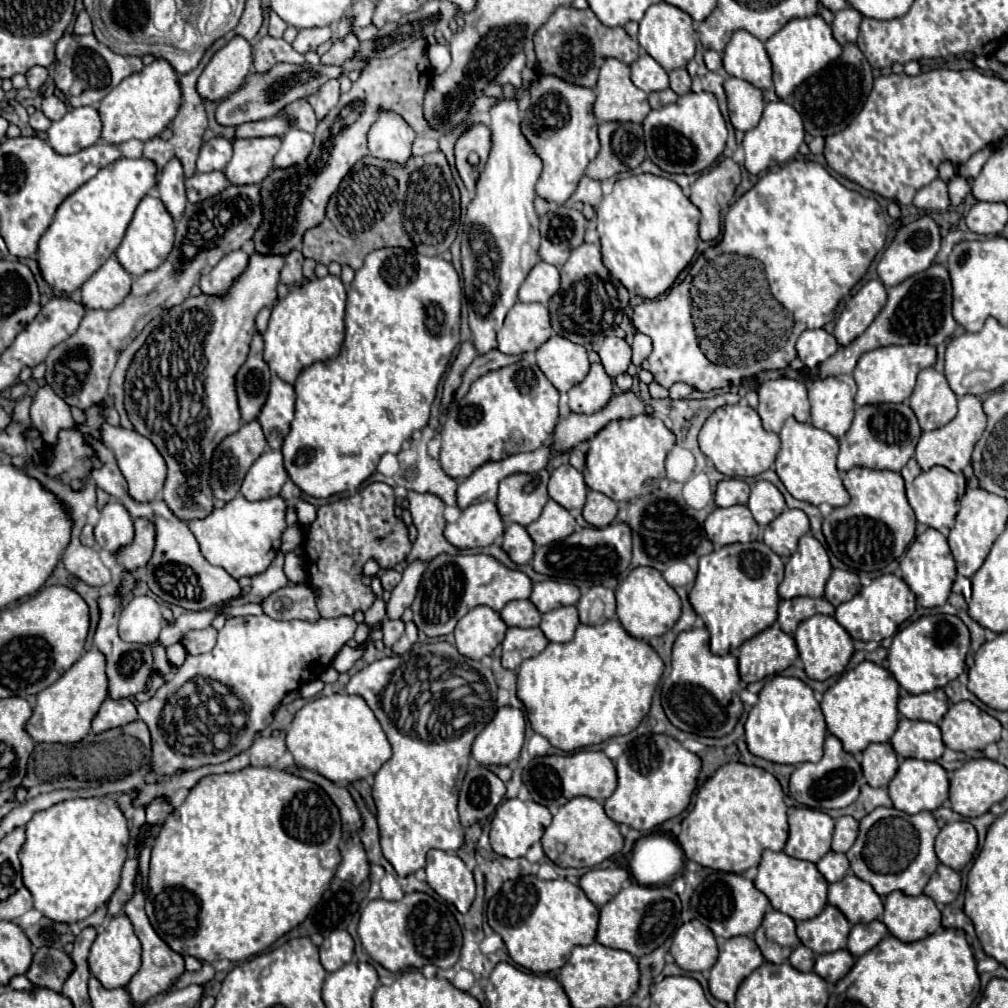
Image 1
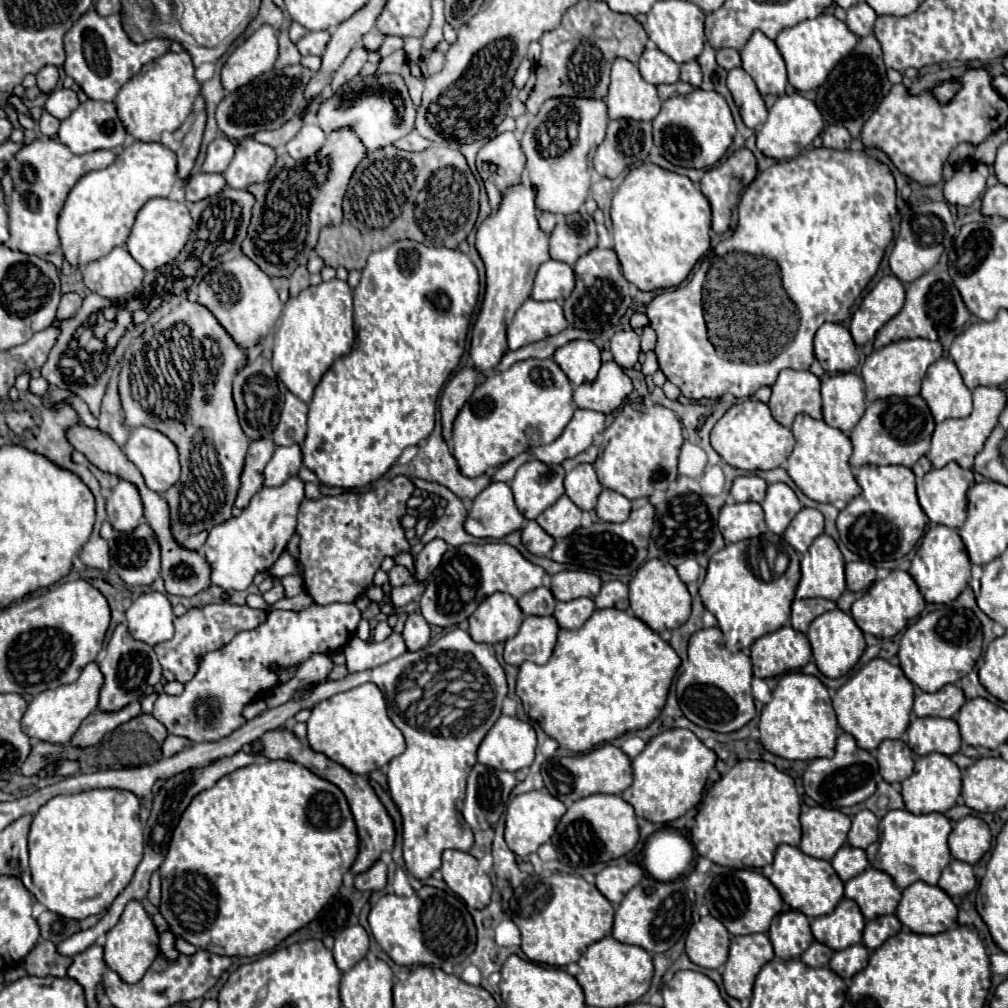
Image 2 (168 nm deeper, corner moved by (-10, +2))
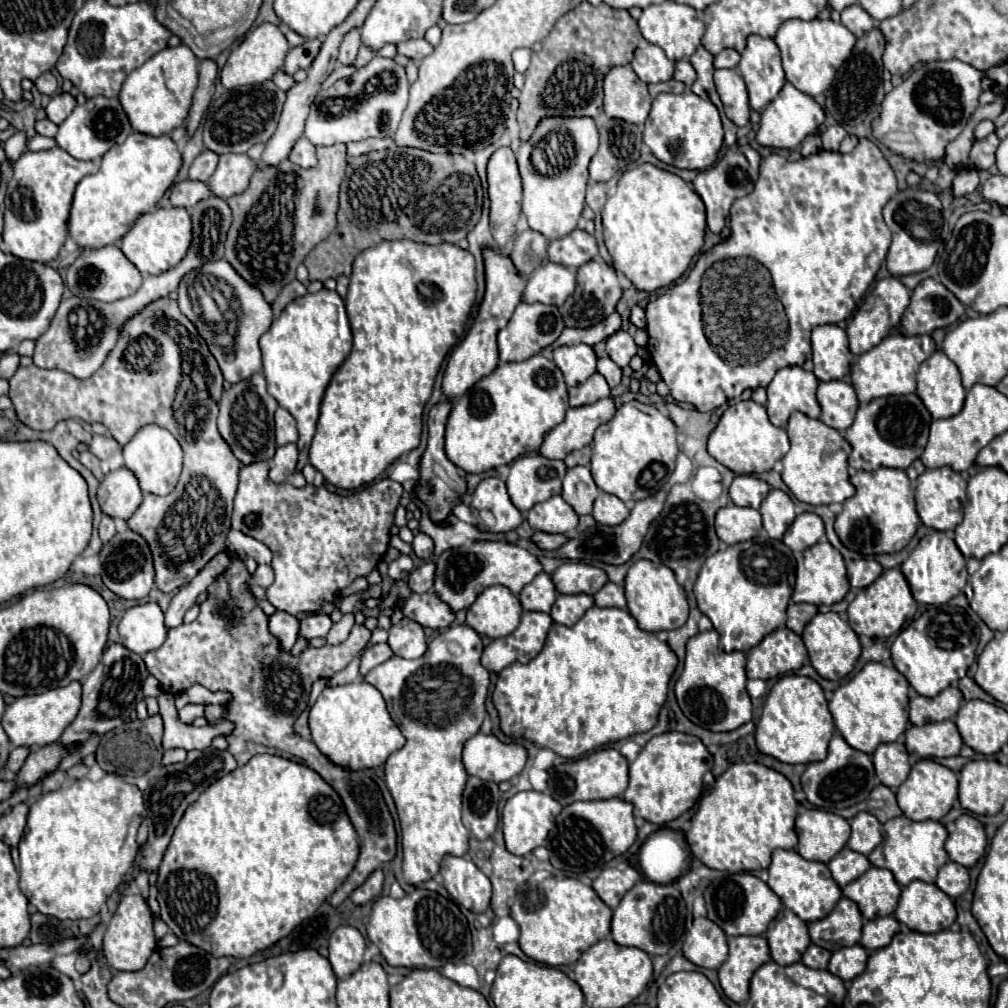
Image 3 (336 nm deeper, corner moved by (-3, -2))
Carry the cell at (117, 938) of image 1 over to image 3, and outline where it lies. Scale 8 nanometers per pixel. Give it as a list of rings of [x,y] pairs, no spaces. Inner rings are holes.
[[[124,894],[104,934],[104,946],[102,946],[104,958],[108,960],[110,968],[118,972],[136,972],[144,968],[154,948],[156,948],[156,936],[152,930],[152,914],[148,904],[140,894]]]

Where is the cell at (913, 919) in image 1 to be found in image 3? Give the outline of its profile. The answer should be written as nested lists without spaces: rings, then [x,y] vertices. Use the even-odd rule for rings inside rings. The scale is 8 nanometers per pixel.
[[[914,880],[902,888],[894,918],[910,930],[932,934],[948,930],[954,924],[956,908],[936,884]]]

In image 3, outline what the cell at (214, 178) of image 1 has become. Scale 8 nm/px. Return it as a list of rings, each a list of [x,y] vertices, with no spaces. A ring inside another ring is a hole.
[[[184,180],[172,186],[170,190],[170,202],[172,206],[180,206],[180,208],[190,208],[194,204],[198,204],[200,200],[208,198],[212,194],[212,190],[208,190],[208,186],[204,182],[194,182],[194,180]]]

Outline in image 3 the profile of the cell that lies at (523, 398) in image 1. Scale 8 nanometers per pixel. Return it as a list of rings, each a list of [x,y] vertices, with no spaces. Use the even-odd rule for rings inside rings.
[[[534,354],[524,362],[502,364],[454,400],[446,424],[448,460],[470,474],[512,464],[516,458],[540,448],[544,436],[564,420],[566,402],[564,376],[544,354]]]

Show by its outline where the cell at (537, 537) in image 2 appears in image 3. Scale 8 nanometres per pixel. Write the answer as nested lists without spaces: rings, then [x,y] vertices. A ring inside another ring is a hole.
[[[534,532],[532,536],[532,542],[544,550],[544,552],[552,552],[552,550],[558,550],[568,538],[564,534],[546,534],[546,532]]]

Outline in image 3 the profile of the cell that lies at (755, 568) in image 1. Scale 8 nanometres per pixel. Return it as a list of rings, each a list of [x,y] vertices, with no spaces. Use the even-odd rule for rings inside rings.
[[[760,536],[718,550],[702,564],[694,584],[694,596],[700,612],[710,618],[714,630],[720,634],[724,652],[746,652],[760,644],[766,634],[784,626],[794,578],[796,560],[790,548],[780,540]]]

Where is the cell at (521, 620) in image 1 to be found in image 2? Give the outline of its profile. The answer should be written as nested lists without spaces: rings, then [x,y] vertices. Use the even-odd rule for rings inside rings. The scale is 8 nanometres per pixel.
[[[539,586],[531,592],[527,592],[523,598],[519,598],[519,606],[525,614],[553,614],[555,610],[555,598],[547,586]]]

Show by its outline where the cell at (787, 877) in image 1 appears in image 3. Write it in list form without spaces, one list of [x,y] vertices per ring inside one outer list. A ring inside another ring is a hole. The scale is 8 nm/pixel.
[[[774,850],[772,864],[768,868],[768,886],[780,896],[782,904],[790,908],[794,914],[798,914],[804,922],[820,920],[828,916],[828,912],[836,906],[836,902],[842,898],[840,886],[830,876],[830,870],[822,862],[810,862],[804,860],[796,850]]]

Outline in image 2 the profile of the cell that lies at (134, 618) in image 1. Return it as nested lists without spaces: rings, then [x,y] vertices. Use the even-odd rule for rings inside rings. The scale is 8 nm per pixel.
[[[141,594],[127,610],[129,634],[149,646],[167,642],[173,638],[173,618],[175,614],[165,594]]]

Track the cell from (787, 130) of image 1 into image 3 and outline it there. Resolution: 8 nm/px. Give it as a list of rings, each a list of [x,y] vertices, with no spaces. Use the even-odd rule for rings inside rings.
[[[784,84],[784,88],[780,90],[778,98],[772,100],[766,110],[762,112],[760,118],[760,128],[756,132],[756,142],[760,146],[768,146],[768,148],[784,148],[784,150],[796,150],[802,140],[810,134],[816,134],[824,122],[826,114],[822,110],[820,104],[814,102],[814,98],[810,98],[808,94],[796,90],[792,84]]]

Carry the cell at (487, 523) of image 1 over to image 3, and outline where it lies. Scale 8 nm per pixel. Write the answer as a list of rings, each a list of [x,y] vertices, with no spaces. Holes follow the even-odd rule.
[[[492,476],[492,478],[484,478],[474,494],[472,494],[472,508],[474,510],[490,510],[496,518],[496,524],[492,528],[486,528],[488,532],[494,532],[494,534],[504,534],[504,532],[510,532],[514,528],[518,528],[522,524],[522,514],[520,510],[510,502],[508,498],[508,492],[506,492],[506,484]]]

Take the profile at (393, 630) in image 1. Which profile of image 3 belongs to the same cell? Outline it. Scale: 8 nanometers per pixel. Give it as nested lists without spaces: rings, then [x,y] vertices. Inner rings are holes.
[[[374,644],[374,646],[370,646],[370,648],[362,654],[362,658],[360,658],[360,674],[366,676],[374,666],[386,662],[386,660],[392,658],[392,656],[394,656],[394,654],[392,654],[392,648],[390,648],[388,644]]]

